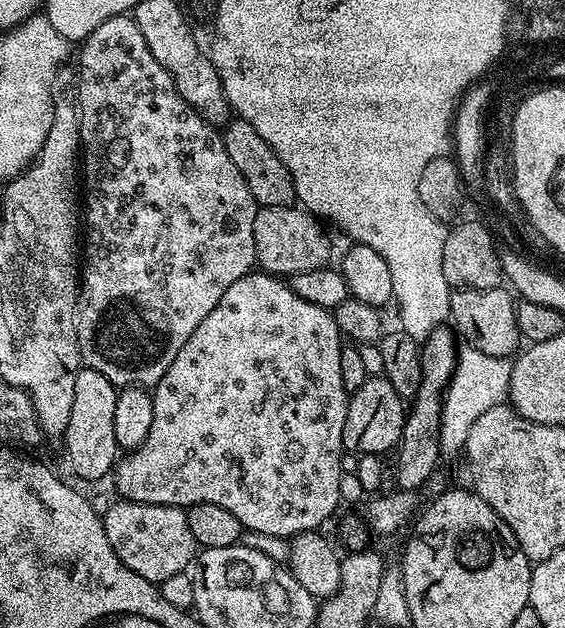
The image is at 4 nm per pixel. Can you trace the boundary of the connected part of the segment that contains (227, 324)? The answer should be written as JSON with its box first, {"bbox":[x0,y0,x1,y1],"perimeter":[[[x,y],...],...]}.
{"bbox":[116,273,350,537],"perimeter":[[[250,273],[245,275],[199,321],[199,329],[187,337],[187,345],[179,349],[175,361],[163,373],[163,377],[152,388],[153,408],[155,417],[151,417],[151,429],[143,441],[134,451],[128,452],[116,464],[117,495],[123,499],[139,501],[147,505],[171,505],[186,509],[210,503],[223,505],[223,509],[231,509],[235,517],[239,517],[242,528],[246,532],[257,531],[260,535],[280,535],[294,537],[305,531],[316,531],[337,511],[341,503],[341,455],[345,451],[343,441],[343,425],[347,421],[350,392],[343,385],[343,369],[341,368],[341,349],[343,334],[333,320],[333,312],[328,307],[311,305],[290,289],[284,278],[268,273]]]}

